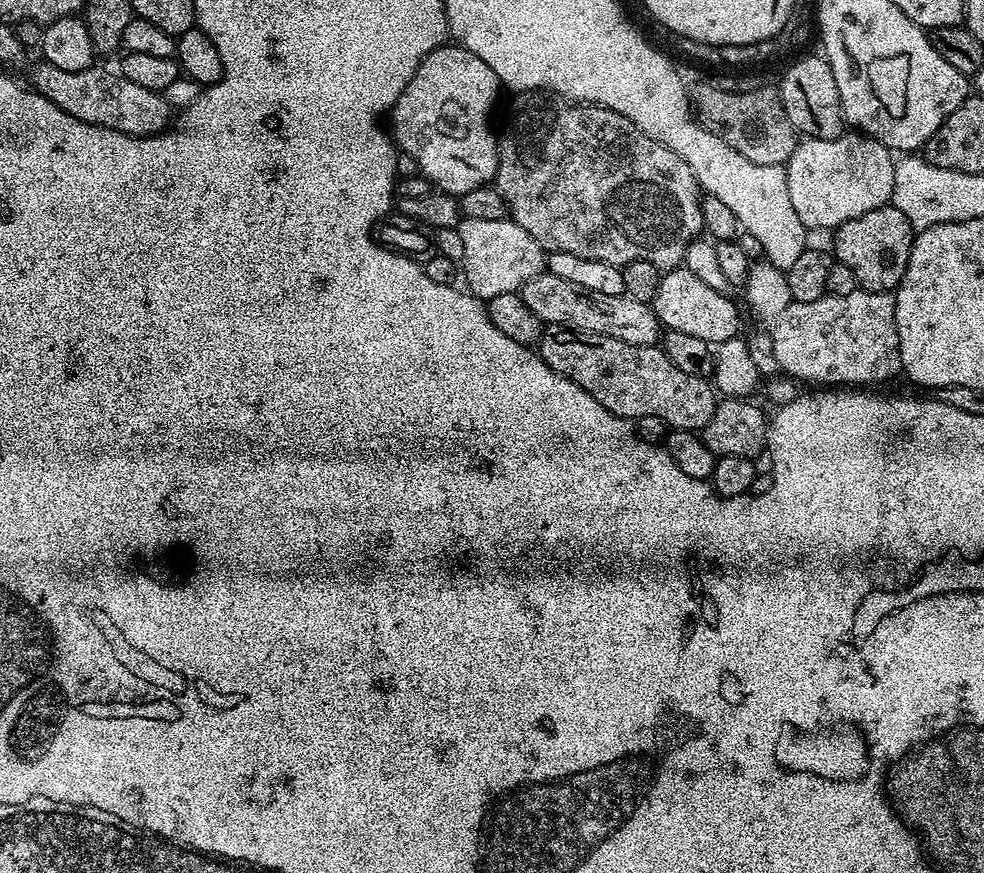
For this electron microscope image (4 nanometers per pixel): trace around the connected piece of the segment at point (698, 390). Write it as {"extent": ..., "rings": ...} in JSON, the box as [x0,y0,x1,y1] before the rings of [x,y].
{"extent":[538,327,718,433],"rings":[[[545,327],[538,341],[540,357],[558,374],[569,376],[582,390],[606,406],[616,416],[622,416],[629,422],[641,420],[643,416],[662,418],[669,429],[685,428],[688,432],[699,433],[710,422],[718,403],[717,393],[713,385],[705,377],[685,374],[678,370],[670,358],[666,358],[663,347],[660,346],[630,346],[626,342],[618,342],[618,338],[571,332],[568,328]]]}

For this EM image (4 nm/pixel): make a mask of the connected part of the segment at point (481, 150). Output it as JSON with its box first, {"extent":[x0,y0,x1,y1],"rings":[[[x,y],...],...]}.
{"extent":[390,46,500,198],"rings":[[[459,46],[435,48],[418,66],[414,78],[410,78],[406,90],[402,90],[396,105],[390,109],[390,135],[395,147],[410,154],[410,158],[418,162],[420,175],[449,196],[459,198],[470,190],[491,185],[496,178],[500,145],[497,133],[492,133],[491,126],[484,124],[488,120],[484,113],[484,76],[486,69],[478,54],[470,54]]]}

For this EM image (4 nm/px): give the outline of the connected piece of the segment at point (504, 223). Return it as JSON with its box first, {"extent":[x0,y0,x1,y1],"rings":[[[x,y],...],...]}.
{"extent":[459,218,545,302],"rings":[[[478,218],[461,219],[459,229],[462,234],[462,243],[466,245],[466,251],[462,253],[462,280],[468,283],[467,291],[481,302],[493,300],[498,294],[519,292],[521,286],[530,282],[530,278],[545,271],[544,249],[538,242],[534,242],[534,238],[530,238],[530,234],[526,234],[526,230],[522,230],[522,226],[518,226],[510,218],[494,222],[482,222]]]}

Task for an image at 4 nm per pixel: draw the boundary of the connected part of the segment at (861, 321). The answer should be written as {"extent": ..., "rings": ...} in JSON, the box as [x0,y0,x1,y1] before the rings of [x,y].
{"extent":[770,290,902,386],"rings":[[[858,290],[854,294],[845,296],[824,295],[814,302],[793,302],[778,314],[776,320],[771,321],[770,335],[772,338],[772,349],[774,358],[778,358],[778,366],[781,373],[787,374],[797,381],[809,380],[812,386],[868,386],[864,384],[880,384],[883,380],[888,380],[891,376],[900,376],[902,369],[900,366],[900,351],[898,350],[898,330],[896,329],[896,298],[891,292],[865,292]]]}

